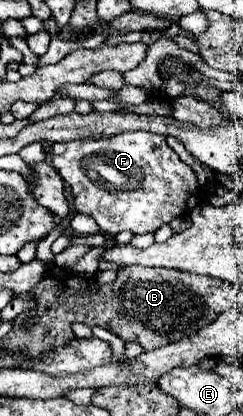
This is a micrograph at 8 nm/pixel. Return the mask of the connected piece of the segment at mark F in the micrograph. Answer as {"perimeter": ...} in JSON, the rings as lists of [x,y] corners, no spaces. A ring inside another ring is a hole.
{"perimeter":[[[125,131],[107,139],[53,143],[51,161],[71,187],[75,211],[93,217],[101,231],[109,235],[119,231],[155,233],[161,225],[189,215],[201,203],[195,171],[157,133]]]}

